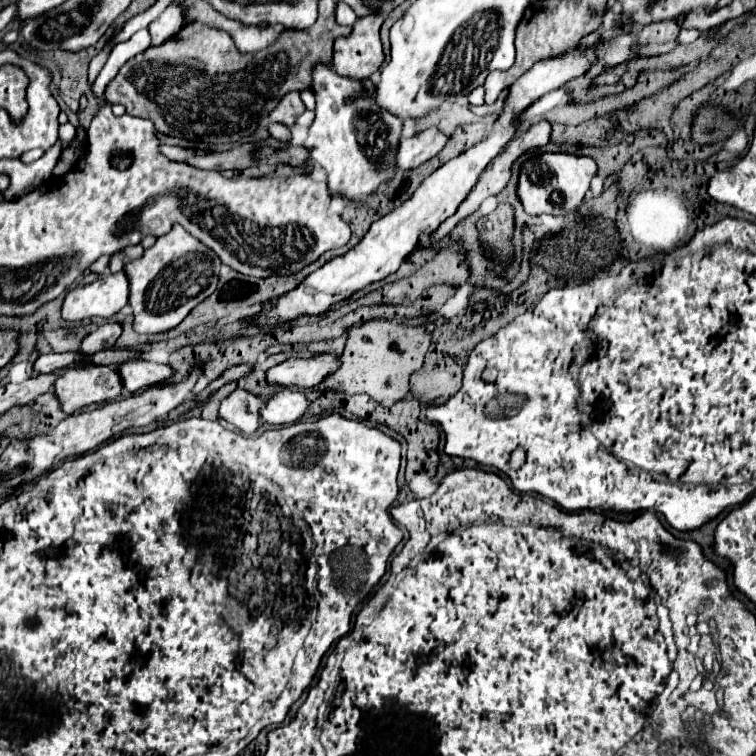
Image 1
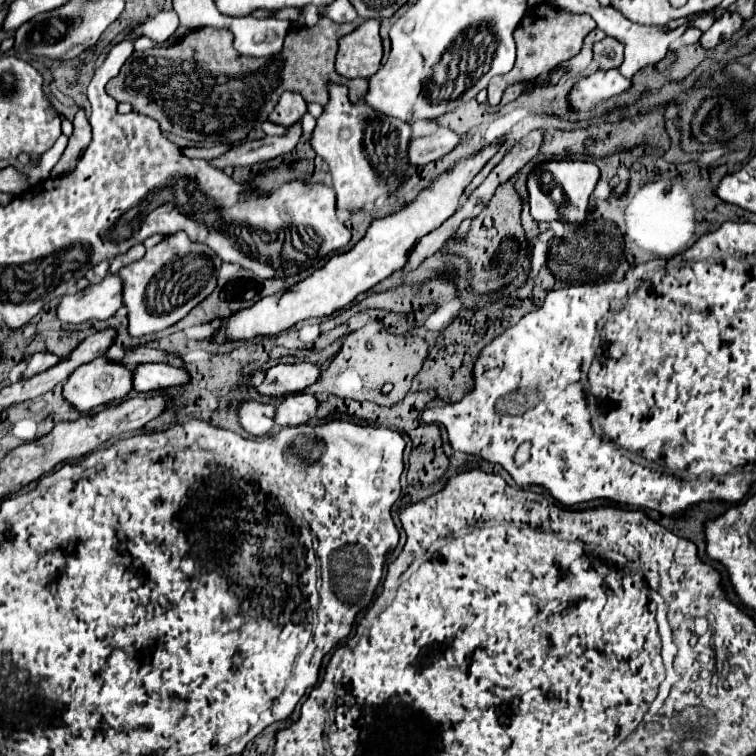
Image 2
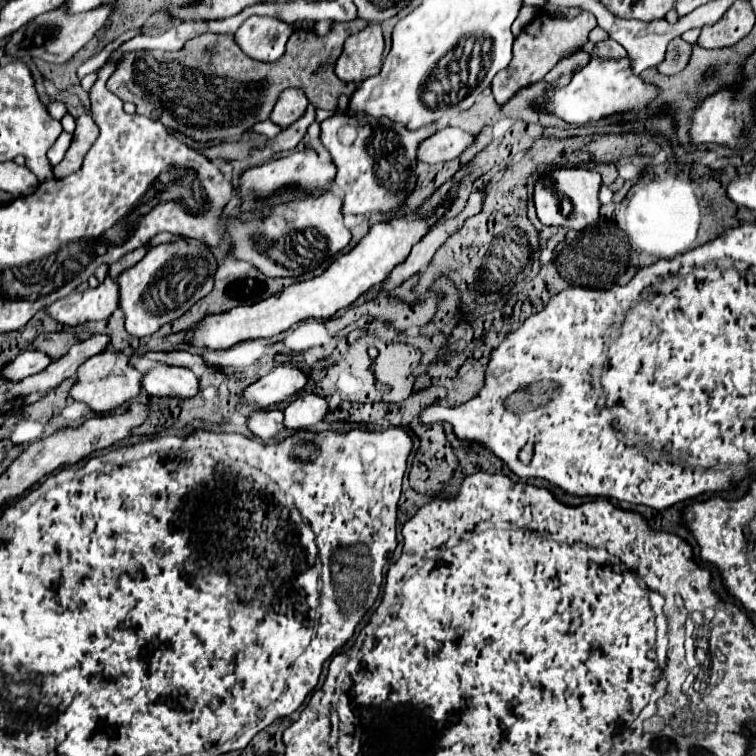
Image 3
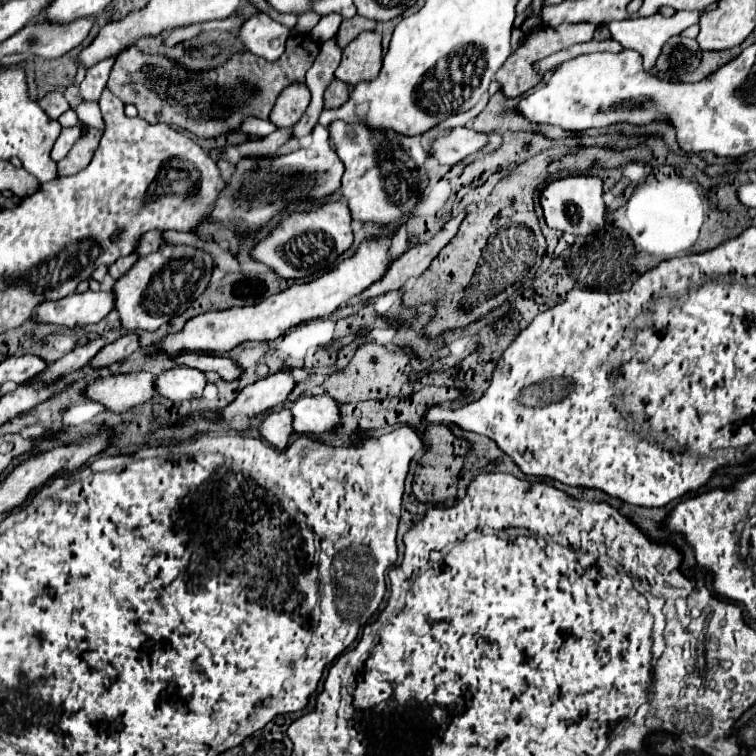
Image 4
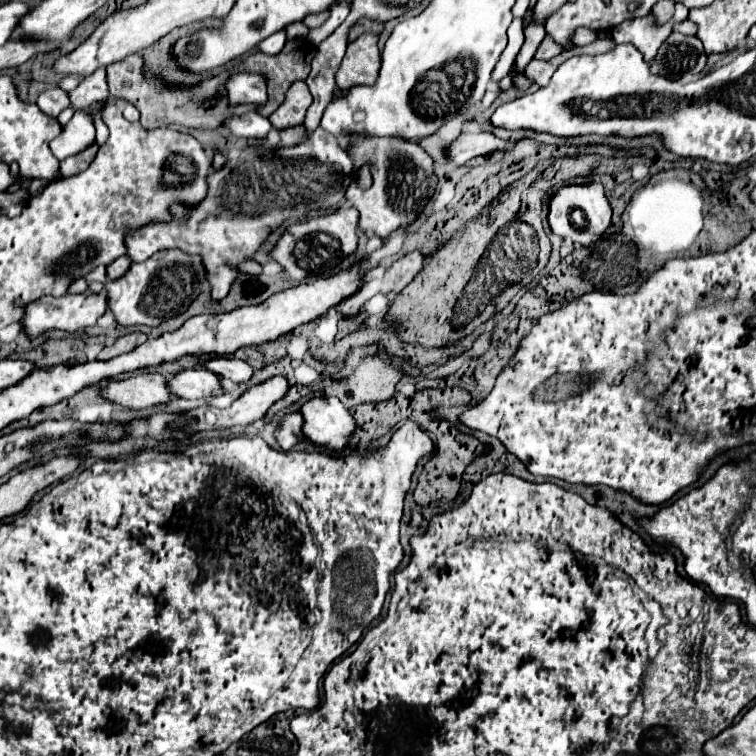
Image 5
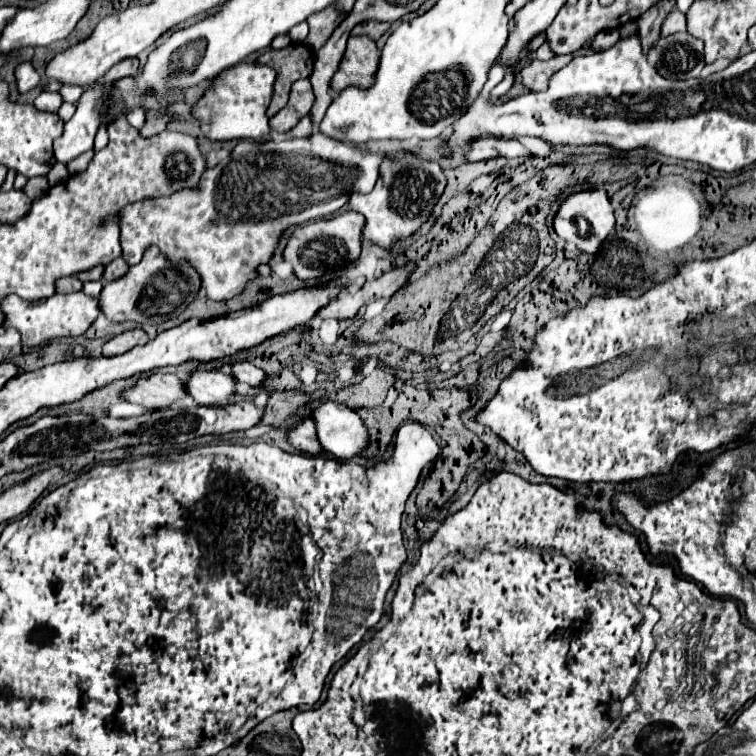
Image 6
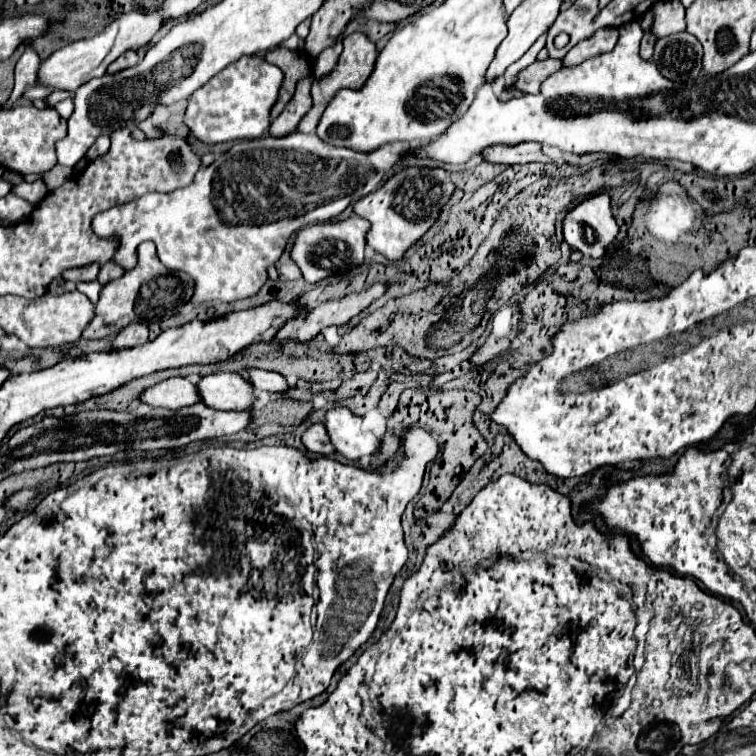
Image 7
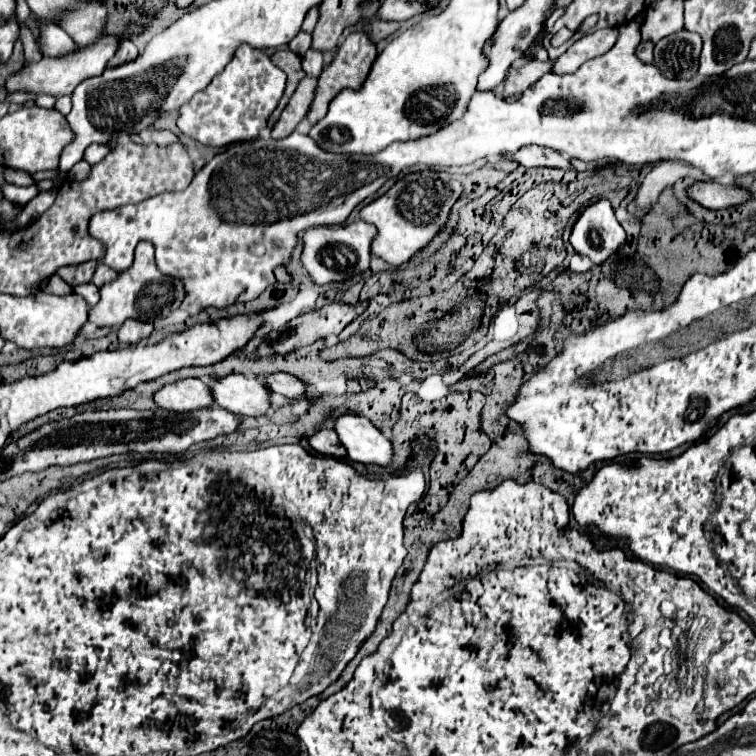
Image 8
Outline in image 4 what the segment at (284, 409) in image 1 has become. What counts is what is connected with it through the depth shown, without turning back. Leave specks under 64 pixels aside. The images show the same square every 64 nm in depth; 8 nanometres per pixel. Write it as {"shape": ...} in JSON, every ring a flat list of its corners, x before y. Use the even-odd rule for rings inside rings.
{"shape":[[304,396,294,402,292,414,298,434,330,434,342,420,340,406,330,396]]}

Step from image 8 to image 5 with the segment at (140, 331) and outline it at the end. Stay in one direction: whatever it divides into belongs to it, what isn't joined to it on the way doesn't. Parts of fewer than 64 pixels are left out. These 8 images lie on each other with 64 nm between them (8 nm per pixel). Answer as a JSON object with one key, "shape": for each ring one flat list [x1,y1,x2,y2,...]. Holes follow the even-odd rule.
{"shape":[[132,332,132,334,120,336,114,344,104,346,104,350,98,354,98,360,110,360,114,356,120,356,124,352,130,352,130,350,134,350,138,344,142,344,146,340,148,340,148,336,142,334,142,332]]}

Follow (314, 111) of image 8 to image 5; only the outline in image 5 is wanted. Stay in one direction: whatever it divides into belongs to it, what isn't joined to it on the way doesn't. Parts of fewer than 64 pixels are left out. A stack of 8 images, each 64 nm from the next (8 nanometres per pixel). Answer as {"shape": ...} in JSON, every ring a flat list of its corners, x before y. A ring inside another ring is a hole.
{"shape":[[362,34,348,44,340,70,336,72,336,88,346,92,352,86,372,86,380,70,380,50,374,34],[300,124,300,126,294,126,294,128,282,130,280,136,282,136,282,140,280,140,278,148,282,148,282,146,294,146,294,144,300,144,306,138,306,130,302,130,302,124]]}

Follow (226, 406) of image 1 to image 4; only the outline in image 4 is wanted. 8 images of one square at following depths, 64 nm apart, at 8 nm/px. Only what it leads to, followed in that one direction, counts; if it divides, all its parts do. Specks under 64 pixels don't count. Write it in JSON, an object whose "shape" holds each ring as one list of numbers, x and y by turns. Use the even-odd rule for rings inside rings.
{"shape":[[280,406,266,414,264,424,258,428,262,438,266,438,270,444,274,444,278,450,284,450,290,444,290,438,294,436,290,408]]}

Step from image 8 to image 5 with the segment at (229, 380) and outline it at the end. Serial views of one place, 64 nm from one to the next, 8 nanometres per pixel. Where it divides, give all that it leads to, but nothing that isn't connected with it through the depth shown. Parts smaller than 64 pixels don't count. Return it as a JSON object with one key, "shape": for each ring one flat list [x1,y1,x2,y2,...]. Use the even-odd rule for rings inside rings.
{"shape":[[206,368,196,370,182,370,168,382,170,392,174,396,186,398,186,400,202,400,212,396,214,392,222,392,222,378]]}

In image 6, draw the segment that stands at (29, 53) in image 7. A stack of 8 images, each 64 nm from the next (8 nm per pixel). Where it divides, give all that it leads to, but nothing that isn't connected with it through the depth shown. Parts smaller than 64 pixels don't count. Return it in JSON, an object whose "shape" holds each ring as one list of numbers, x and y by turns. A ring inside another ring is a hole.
{"shape":[[32,60,22,62,22,64,16,66,16,86,18,86,20,94,36,88,38,84,40,84,40,74,32,66]]}

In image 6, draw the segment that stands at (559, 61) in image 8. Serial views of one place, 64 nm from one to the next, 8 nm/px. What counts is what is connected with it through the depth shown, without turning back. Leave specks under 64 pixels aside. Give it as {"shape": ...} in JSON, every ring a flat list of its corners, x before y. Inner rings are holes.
{"shape":[[606,30,606,32,598,32,598,34,592,38,592,42,586,44,584,48,590,48,590,50,600,52,600,50,612,48,618,40,620,40,620,38,618,38,618,30]]}

